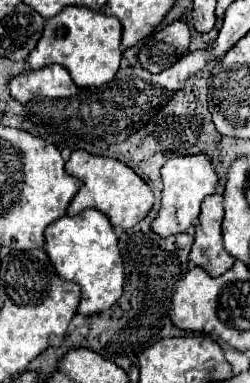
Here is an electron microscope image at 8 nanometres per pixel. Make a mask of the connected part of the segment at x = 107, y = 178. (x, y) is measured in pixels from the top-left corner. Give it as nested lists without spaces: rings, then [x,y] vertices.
[[[74,150],[64,168],[68,174],[72,174],[74,178],[80,180],[80,190],[68,204],[68,210],[66,210],[68,216],[76,216],[86,208],[96,208],[96,210],[104,212],[104,216],[108,216],[112,226],[128,230],[128,228],[136,226],[154,204],[154,194],[148,188],[148,184],[120,160],[94,156],[84,150]]]

